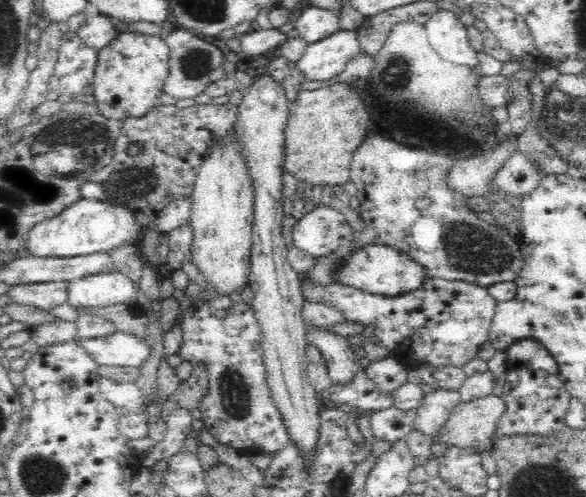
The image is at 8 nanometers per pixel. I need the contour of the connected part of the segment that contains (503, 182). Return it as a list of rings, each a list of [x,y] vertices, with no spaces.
[[[515,151],[490,180],[488,193],[499,189],[521,197],[535,190],[546,175],[539,173],[539,167],[529,155]]]

